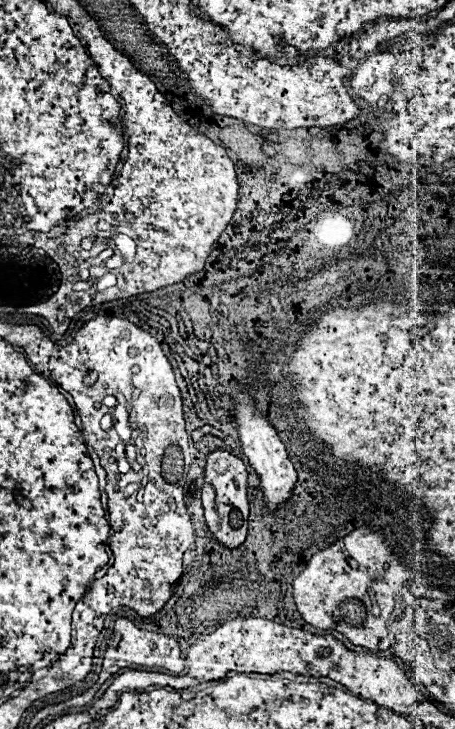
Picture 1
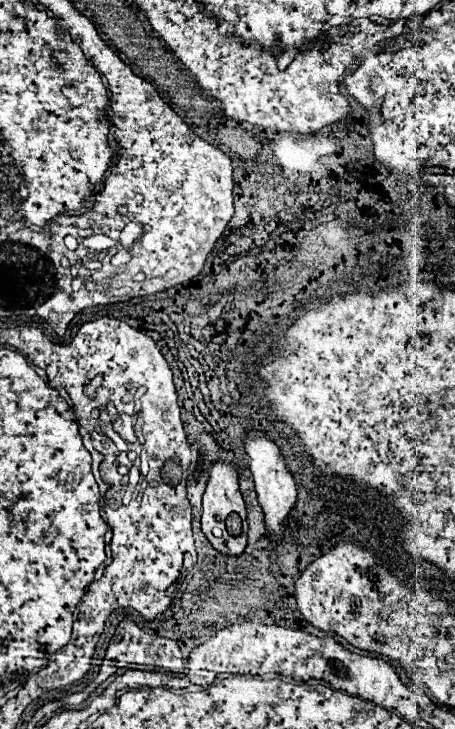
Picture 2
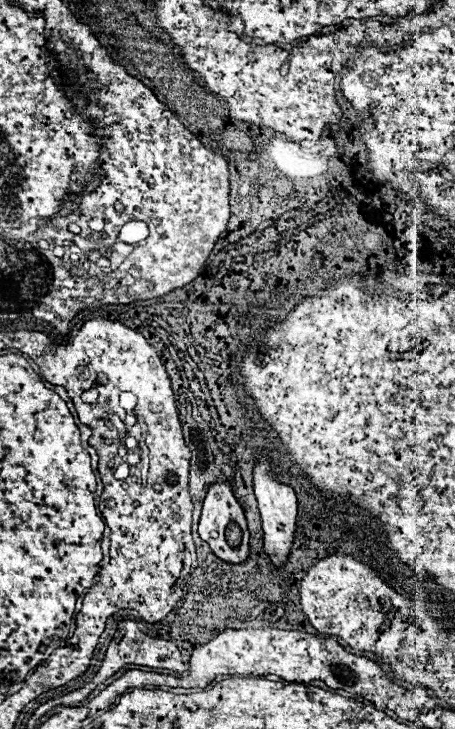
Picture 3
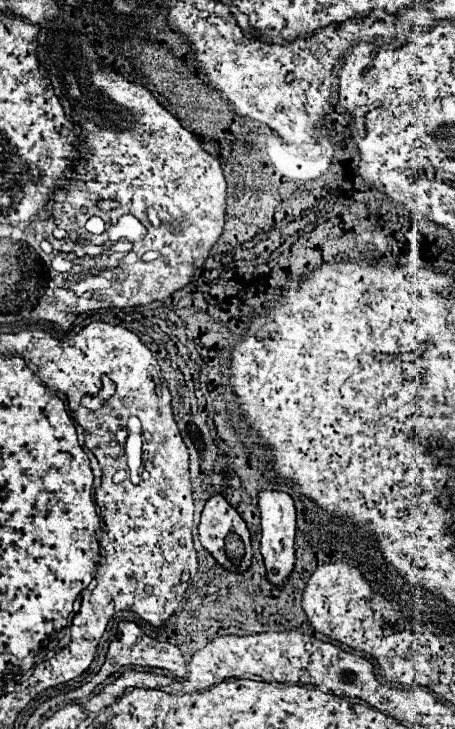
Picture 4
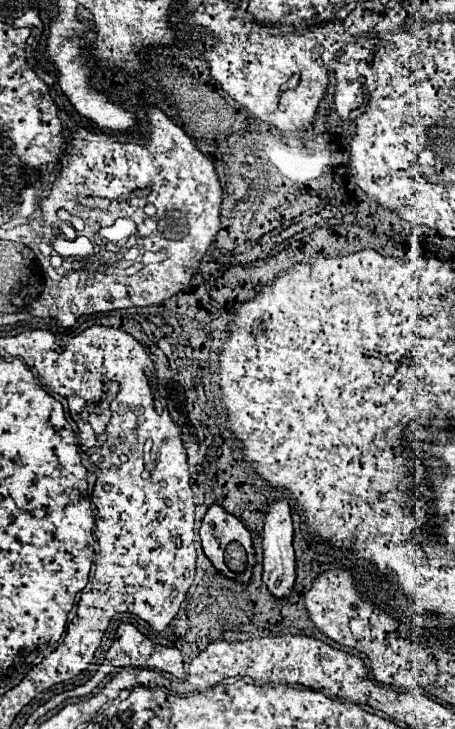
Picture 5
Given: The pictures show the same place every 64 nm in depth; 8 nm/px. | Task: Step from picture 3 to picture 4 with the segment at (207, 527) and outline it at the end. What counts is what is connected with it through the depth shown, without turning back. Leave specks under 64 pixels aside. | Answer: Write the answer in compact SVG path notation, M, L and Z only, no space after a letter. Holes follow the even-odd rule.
M214 494L208 498L204 510L202 510L202 520L198 526L200 542L202 546L224 566L230 570L230 566L236 566L238 570L246 570L252 562L252 552L250 552L250 532L238 514L236 508L226 500L226 494ZM228 532L236 532L246 546L246 552L240 560L240 564L234 564L228 560L226 550L224 550L224 538Z

